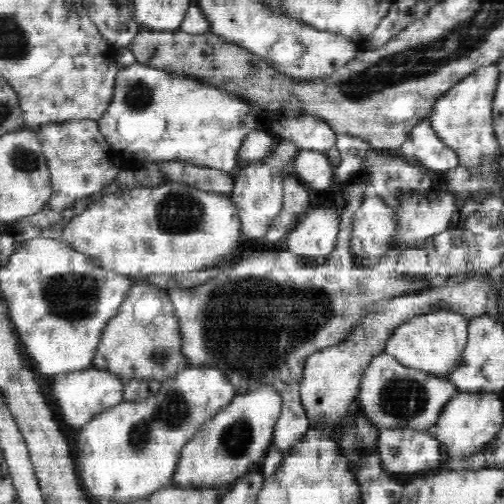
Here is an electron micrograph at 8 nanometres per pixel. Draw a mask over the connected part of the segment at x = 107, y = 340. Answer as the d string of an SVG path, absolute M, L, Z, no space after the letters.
M134 279L118 311L102 330L93 367L118 375L124 382L138 378L162 383L179 370L178 366L190 365L183 357L180 325L167 290Z

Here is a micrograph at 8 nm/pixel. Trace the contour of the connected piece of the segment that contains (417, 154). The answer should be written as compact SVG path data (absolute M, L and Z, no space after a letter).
M429 117L411 127L410 134L398 149L403 160L420 165L434 175L459 166L456 151L438 138Z

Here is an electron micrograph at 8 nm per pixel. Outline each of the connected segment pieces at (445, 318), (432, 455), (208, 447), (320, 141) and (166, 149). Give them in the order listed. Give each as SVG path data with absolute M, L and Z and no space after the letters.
M438 309L404 322L388 338L385 354L388 354L406 366L417 367L448 378L467 344L469 320L462 314L448 309Z
M382 429L377 438L377 449L382 468L390 474L414 474L424 470L434 470L440 466L442 454L441 442L430 438L428 432L416 432L411 429Z
M261 386L249 393L237 395L224 409L220 409L208 420L187 444L182 448L181 456L171 476L173 484L183 489L206 489L208 486L228 486L236 478L250 472L250 468L261 462L269 448L273 445L275 424L282 412L282 397L275 392L273 386Z
M280 115L267 129L280 139L292 141L299 149L325 151L328 154L336 145L335 132L319 117Z
M134 63L117 72L114 96L97 122L102 136L108 141L119 157L132 156L139 165L162 164L178 161L190 165L215 168L226 172L235 172L242 166L240 150L243 140L263 125L266 110L250 104L246 99L215 89L214 86L200 82L190 76L179 76L163 70Z

